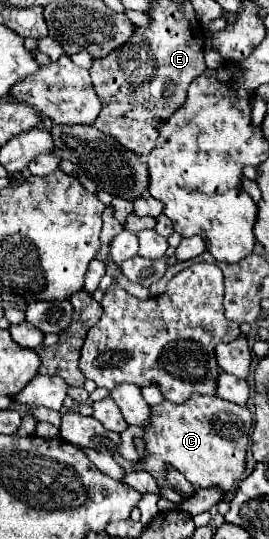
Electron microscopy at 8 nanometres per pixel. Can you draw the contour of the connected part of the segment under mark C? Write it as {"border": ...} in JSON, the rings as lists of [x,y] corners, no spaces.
{"border":[[[194,394],[184,404],[164,400],[152,406],[152,424],[146,428],[148,458],[138,464],[140,470],[148,470],[154,478],[164,474],[164,462],[180,470],[186,480],[196,488],[218,486],[224,492],[234,488],[234,482],[244,474],[246,448],[252,430],[252,414],[246,406],[226,402],[218,396]]]}

